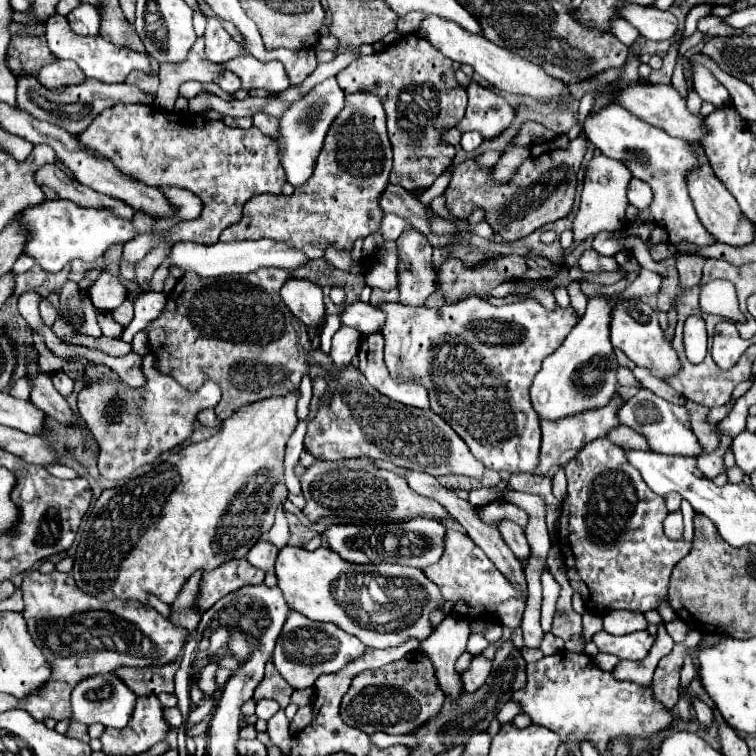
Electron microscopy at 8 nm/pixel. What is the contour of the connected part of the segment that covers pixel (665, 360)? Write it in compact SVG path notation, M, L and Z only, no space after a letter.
M612 299L612 313L610 313L610 341L614 347L622 349L636 365L648 367L654 377L664 379L680 369L676 351L670 343L664 341L664 333L658 325L656 311L642 303L640 299Z

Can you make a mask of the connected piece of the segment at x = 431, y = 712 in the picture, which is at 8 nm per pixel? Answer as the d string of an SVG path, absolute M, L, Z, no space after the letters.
M414 651L400 661L356 675L342 699L340 715L346 725L360 727L364 733L384 731L400 735L438 715L444 701L444 693L434 676L432 661L422 651Z

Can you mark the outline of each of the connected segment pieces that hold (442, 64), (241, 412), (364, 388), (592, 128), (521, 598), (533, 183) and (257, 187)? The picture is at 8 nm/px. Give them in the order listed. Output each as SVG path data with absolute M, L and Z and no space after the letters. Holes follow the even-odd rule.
M414 33L400 37L384 51L352 61L336 75L336 79L346 95L372 93L382 101L388 137L394 149L390 183L402 185L406 191L414 191L418 187L426 189L448 165L452 165L456 151L452 145L440 143L440 135L464 117L468 97L454 79L452 61L432 49L428 41L418 39Z
M300 391L284 397L268 397L238 407L216 435L202 443L192 443L184 451L172 453L152 471L114 489L106 489L86 519L84 535L78 543L72 575L80 589L98 599L118 597L148 603L146 595L154 593L160 601L172 603L182 583L196 571L210 571L228 559L246 557L248 549L274 523L278 505L288 501L284 483L284 449L298 423L296 405Z
M346 367L342 373L342 393L334 395L332 405L328 407L324 401L320 403L320 409L308 425L308 433L304 439L304 445L316 459L326 459L326 461L342 461L348 457L374 457L374 459L384 459L400 467L410 467L416 471L424 471L428 475L440 477L440 475L466 475L474 479L482 479L486 467L474 459L474 455L468 451L466 443L440 419L434 411L424 411L424 409L414 409L402 403L392 403L388 397L380 395L374 387L368 385L364 375L360 375L358 369Z
M606 105L600 113L590 113L584 123L584 135L610 159L630 161L630 171L634 177L650 183L654 191L654 201L648 211L642 211L634 223L624 227L626 233L640 235L648 245L656 243L676 243L676 241L692 241L698 245L712 245L714 239L708 235L704 225L700 223L694 205L686 191L686 171L696 167L694 153L690 147L676 137L670 137L666 131L636 119L632 113L616 107Z
M448 529L444 535L444 553L438 563L422 569L424 575L438 585L442 593L442 605L436 607L430 613L430 623L436 627L440 625L448 615L460 615L460 617L488 617L488 619L498 619L500 623L508 627L518 627L526 603L526 595L518 593L508 579L494 567L494 563L468 539L468 535L460 531ZM494 595L494 597L486 597Z
M580 135L570 141L566 149L552 149L536 159L526 159L516 179L504 185L488 181L488 169L478 167L474 159L466 159L452 167L452 179L444 191L446 209L450 215L464 219L474 207L484 207L488 223L496 229L496 235L500 235L502 241L522 239L536 229L566 217L572 211L576 179L570 179L570 175L580 169L584 153L586 143Z
M135 103L135 105L116 105L110 109L104 109L82 133L76 135L78 141L102 155L104 159L112 161L116 169L120 169L124 175L150 185L150 187L180 187L194 191L204 204L204 215L194 221L180 221L166 233L166 241L194 241L202 245L213 245L219 241L220 234L228 225L234 225L240 221L242 207L248 199L262 195L262 193L280 193L284 179L284 171L280 167L278 155L276 155L276 143L272 137L264 135L256 127L250 129L234 129L226 127L222 121L208 121L204 115L196 113L168 113L160 111L156 107Z

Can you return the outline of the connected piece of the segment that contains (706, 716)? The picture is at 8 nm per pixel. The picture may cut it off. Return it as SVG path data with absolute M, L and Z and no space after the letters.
M694 701L694 711L696 711L696 717L698 717L700 723L704 723L704 725L712 725L714 715L712 715L712 709L710 709L708 705L704 705L702 701Z

